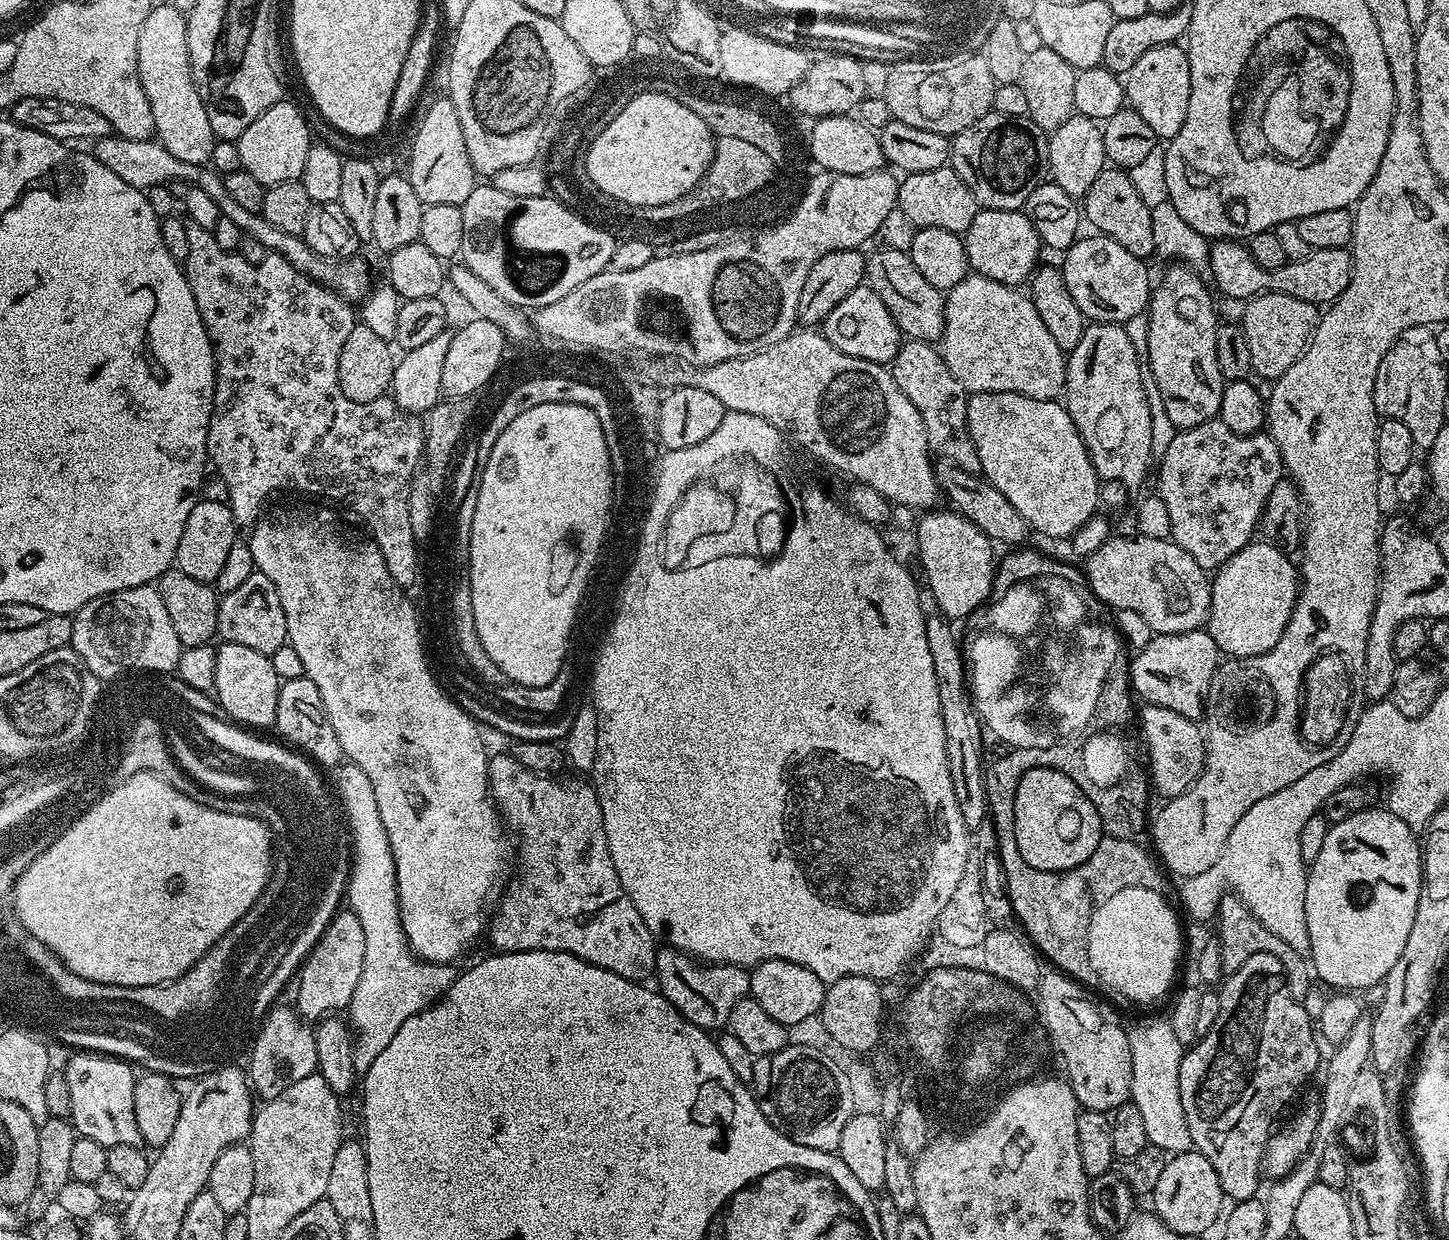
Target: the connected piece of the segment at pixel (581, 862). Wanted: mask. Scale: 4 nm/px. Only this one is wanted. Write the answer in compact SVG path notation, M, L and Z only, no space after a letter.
M511 754L505 756L493 755L488 762L488 787L491 799L494 801L507 831L520 832L520 873L511 877L510 883L503 889L498 903L490 916L486 929L486 940L493 944L497 953L502 952L565 952L571 956L582 958L588 964L598 966L602 970L610 970L627 980L644 982L656 971L656 954L658 941L652 931L642 922L642 914L630 902L622 882L618 878L618 870L614 870L614 862L610 858L610 846L606 842L606 826L602 822L602 806L596 796L596 790L591 783L580 780L555 780L555 775L527 768Z

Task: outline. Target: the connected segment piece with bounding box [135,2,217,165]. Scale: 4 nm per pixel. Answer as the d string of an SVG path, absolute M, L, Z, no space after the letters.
M153 3L152 9L142 23L138 37L138 60L135 62L138 74L142 78L142 90L146 90L146 98L150 98L150 111L154 114L156 127L155 139L160 141L174 158L182 158L182 162L207 165L214 154L216 135L210 130L210 118L206 118L206 106L192 81L192 67L188 53L188 18L172 4Z

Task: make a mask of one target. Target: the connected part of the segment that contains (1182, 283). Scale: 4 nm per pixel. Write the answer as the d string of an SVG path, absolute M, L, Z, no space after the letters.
M1183 262L1167 265L1148 302L1147 371L1154 374L1166 418L1177 430L1202 426L1220 414L1225 378L1218 370L1216 308L1195 267Z

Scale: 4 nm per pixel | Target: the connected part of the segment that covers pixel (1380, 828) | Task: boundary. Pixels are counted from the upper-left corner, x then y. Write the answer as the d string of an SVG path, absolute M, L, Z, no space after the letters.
M1366 806L1358 814L1354 814L1350 818L1346 818L1342 822L1332 824L1326 834L1326 842L1322 842L1322 850L1318 854L1318 858L1314 858L1314 862L1308 868L1308 881L1306 882L1306 930L1310 930L1310 950L1312 951L1310 957L1311 967L1325 980L1328 984L1333 984L1333 989L1336 990L1356 990L1352 988L1372 988L1379 985L1390 974L1390 966L1394 966L1394 962L1398 962L1398 954L1402 954L1402 946L1406 946L1406 938L1410 938L1410 926L1414 926L1414 910L1418 910L1421 905L1420 902L1420 882L1422 879L1422 844L1418 839L1417 833L1406 822L1402 822L1402 818L1398 818L1393 812L1388 811L1387 807L1380 806L1380 808L1372 808Z

